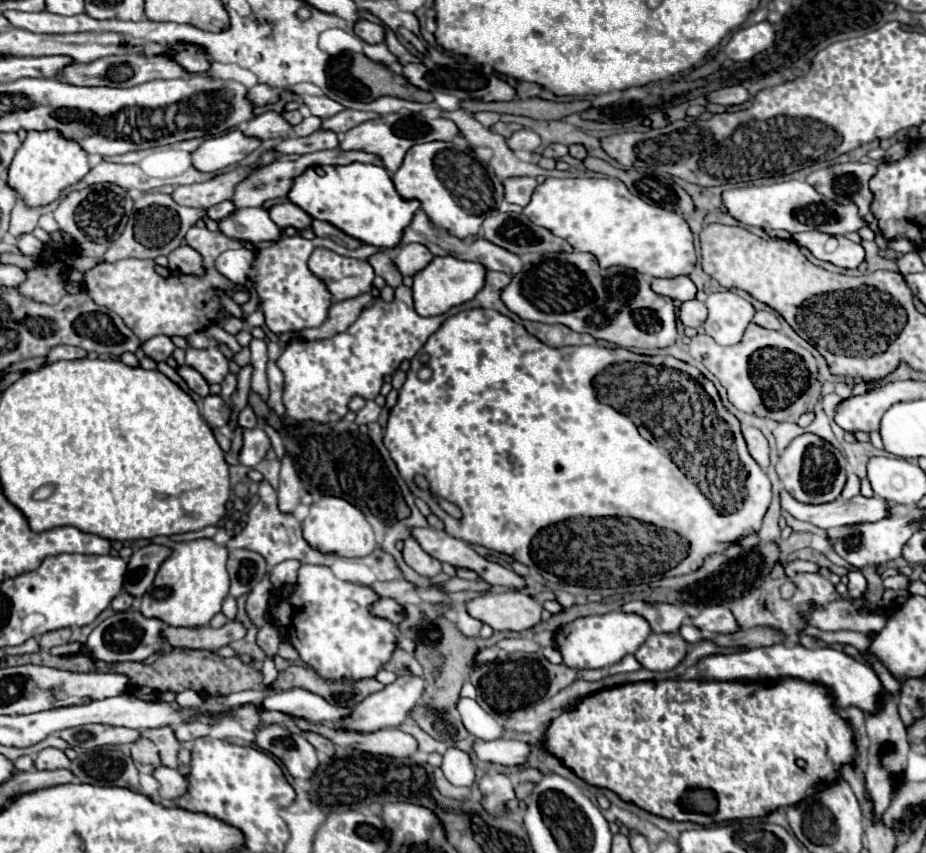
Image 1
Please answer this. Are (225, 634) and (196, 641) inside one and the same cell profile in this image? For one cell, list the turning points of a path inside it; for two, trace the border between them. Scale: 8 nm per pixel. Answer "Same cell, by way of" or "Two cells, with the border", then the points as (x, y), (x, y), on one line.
Same cell, by way of (209, 638)

